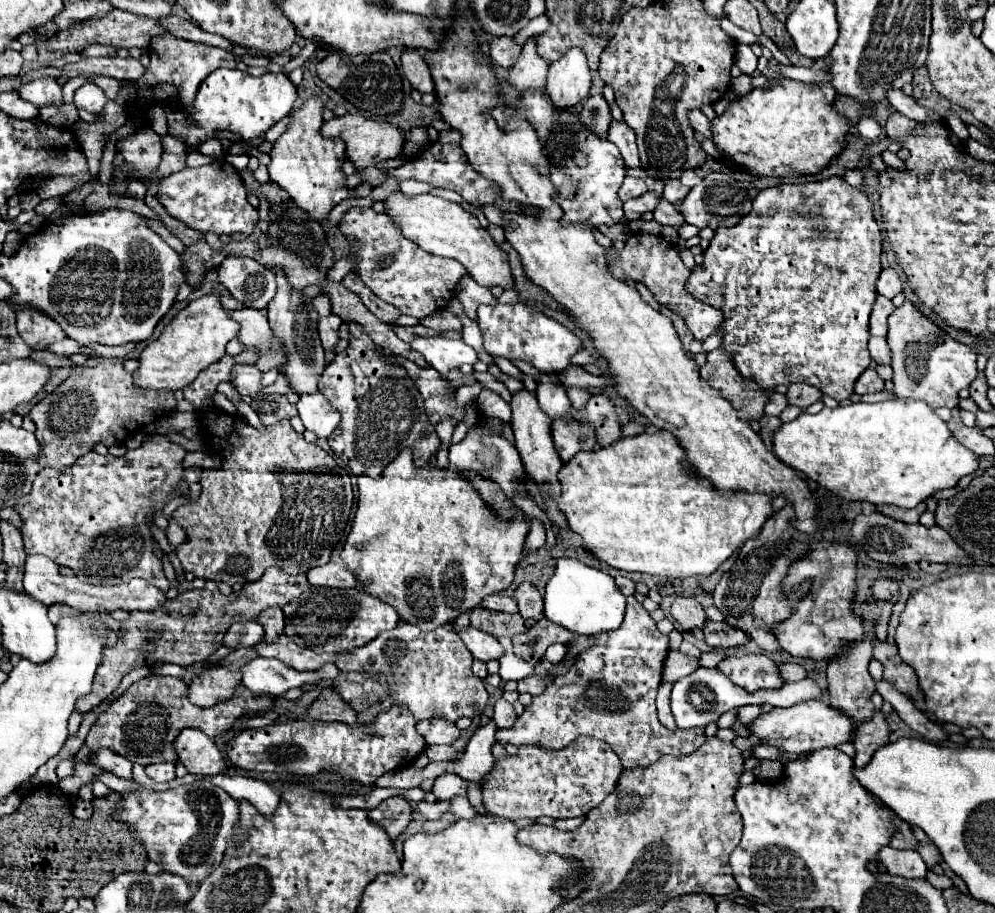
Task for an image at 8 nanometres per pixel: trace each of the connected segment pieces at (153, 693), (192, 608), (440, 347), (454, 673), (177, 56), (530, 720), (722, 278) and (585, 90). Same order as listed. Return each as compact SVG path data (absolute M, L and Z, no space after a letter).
M151 675L133 683L121 697L111 703L111 707L91 727L85 745L91 751L107 747L127 757L131 763L141 765L175 761L177 751L173 743L185 727L197 727L209 737L219 737L227 733L239 717L249 713L267 713L273 707L273 701L275 699L269 695L257 697L249 693L249 689L245 689L243 685L237 685L231 699L219 701L213 707L199 707L189 701L189 685L183 679Z
M267 569L259 581L247 583L243 591L221 595L217 583L207 581L205 589L191 589L179 593L175 599L167 601L165 607L155 611L133 611L127 621L121 623L121 635L115 647L105 649L103 661L95 673L93 691L75 703L75 711L87 713L103 699L107 699L121 679L139 665L151 665L155 661L177 663L177 665L193 665L199 661L209 659L221 645L227 629L235 621L249 621L257 619L257 615L269 607L285 607L293 599L301 597L309 589L309 581L305 573L299 575L285 575L279 569Z
M435 337L435 339L413 339L411 343L413 349L419 349L419 353L429 361L431 367L435 367L441 377L447 381L447 373L453 367L461 367L463 363L477 363L477 353L471 345L467 345L463 339L445 339L445 337Z
M401 621L393 631L379 633L369 645L353 649L337 661L343 675L335 679L335 689L365 723L393 703L409 707L419 721L441 717L455 723L461 717L481 715L487 705L485 685L473 675L471 661L473 655L449 625L425 633L417 625Z
M163 33L163 35L153 37L153 41L149 45L149 57L151 57L151 65L145 71L145 75L135 83L137 89L141 91L147 87L153 87L155 83L171 83L177 87L185 109L193 107L193 99L199 91L199 85L207 79L209 73L213 73L219 67L235 69L235 65L237 65L231 51L223 51L219 47L209 47L203 43L191 43L191 41L173 37L171 33Z
M627 597L625 619L613 633L595 637L595 645L583 651L569 673L555 677L549 689L525 707L511 729L497 733L499 743L541 745L545 749L563 749L579 735L589 735L607 741L617 751L625 769L647 767L659 755L693 753L705 741L705 729L675 729L667 731L657 719L655 697L661 685L661 671L669 653L667 635L657 629L635 597Z
M833 175L833 177L829 177L829 179L823 179L823 181L815 181L815 183L801 183L801 185L775 185L775 187L763 189L763 191L759 191L759 195L753 199L753 209L751 209L751 213L749 213L749 215L745 215L745 217L739 221L739 225L729 227L729 229L719 229L719 231L715 231L715 237L711 239L709 249L707 249L703 255L705 255L705 261L703 261L695 271L691 271L691 277L689 277L687 285L685 285L685 289L687 289L693 297L701 299L703 303L713 305L713 307L717 307L717 309L721 309L721 311L723 311L725 321L723 321L723 325L721 325L721 331L725 333L725 337L723 337L723 345L721 345L721 347L723 347L725 351L733 353L733 363L737 365L737 369L739 369L739 373L741 373L743 377L757 381L763 389L771 389L771 387L775 387L775 385L809 383L809 385L813 385L813 387L821 389L825 395L829 395L829 397L833 397L833 399L837 399L837 401L843 401L843 399L851 397L855 381L859 379L859 375L861 375L861 373L869 367L869 363L871 363L871 355L869 355L869 349L867 349L867 341L869 341L869 337L871 337L871 335L869 335L869 313L871 313L873 303L875 303L875 297L877 297L875 283L877 283L877 277L879 277L879 273L881 273L881 231L879 231L879 225L877 225L877 221L875 221L875 217L873 217L873 203L871 203L871 199L869 199L861 189L851 187L843 177L837 177L837 175Z
M571 47L561 59L549 65L547 93L551 101L559 107L573 107L587 99L591 89L591 69L587 57L579 47Z

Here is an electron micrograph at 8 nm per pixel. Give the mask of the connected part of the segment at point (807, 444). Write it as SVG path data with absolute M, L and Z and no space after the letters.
M889 399L881 403L851 403L847 407L823 407L817 415L803 413L791 423L783 423L773 435L775 455L793 469L799 469L809 479L843 499L869 501L873 505L891 503L897 507L917 507L939 489L957 485L965 475L979 467L979 457L961 445L949 425L921 399Z

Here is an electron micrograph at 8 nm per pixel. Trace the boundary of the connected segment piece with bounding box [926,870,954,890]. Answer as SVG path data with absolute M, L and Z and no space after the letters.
M928 870L926 878L937 889L944 890L954 886L950 878L944 875L937 875L930 870Z

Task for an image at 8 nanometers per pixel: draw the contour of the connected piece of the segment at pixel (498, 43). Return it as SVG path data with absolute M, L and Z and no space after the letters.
M495 37L489 43L489 57L499 67L509 69L509 65L513 65L519 53L521 53L521 47L511 37Z

